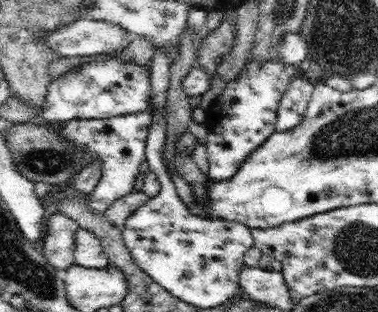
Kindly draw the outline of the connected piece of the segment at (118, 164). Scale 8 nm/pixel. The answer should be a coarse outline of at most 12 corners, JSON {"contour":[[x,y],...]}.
{"contour":[[143,111],[55,125],[79,155],[98,159],[95,214],[139,185],[153,119]]}

